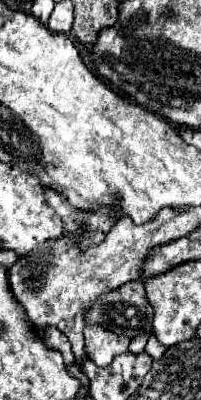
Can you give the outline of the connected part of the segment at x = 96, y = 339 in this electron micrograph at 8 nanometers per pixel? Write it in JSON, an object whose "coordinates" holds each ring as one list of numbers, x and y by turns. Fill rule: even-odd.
{"coordinates":[[88,326,84,330,86,358,92,360,100,368,108,366,114,356,128,352,128,344,130,344,130,338,114,334,100,326]]}

